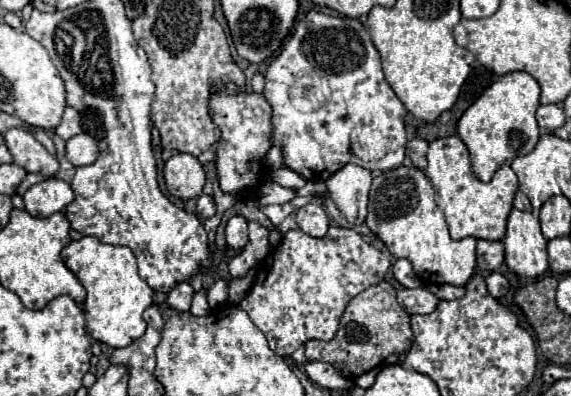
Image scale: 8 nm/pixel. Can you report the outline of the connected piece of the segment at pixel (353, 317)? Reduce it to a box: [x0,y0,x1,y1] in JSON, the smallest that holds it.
[305,282,413,380]

